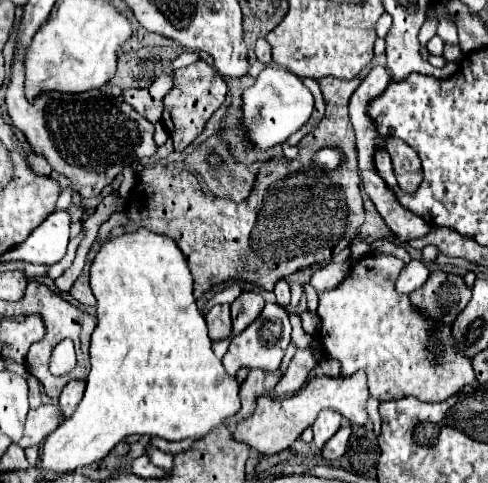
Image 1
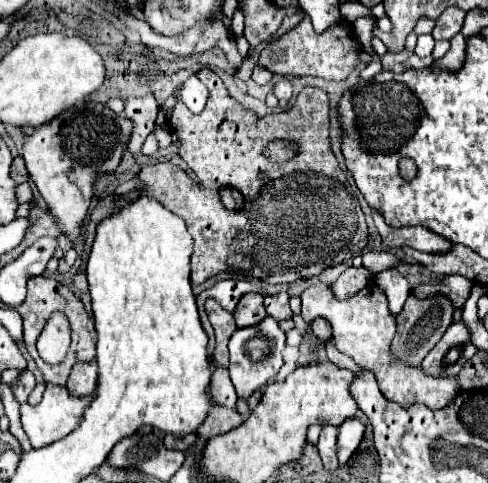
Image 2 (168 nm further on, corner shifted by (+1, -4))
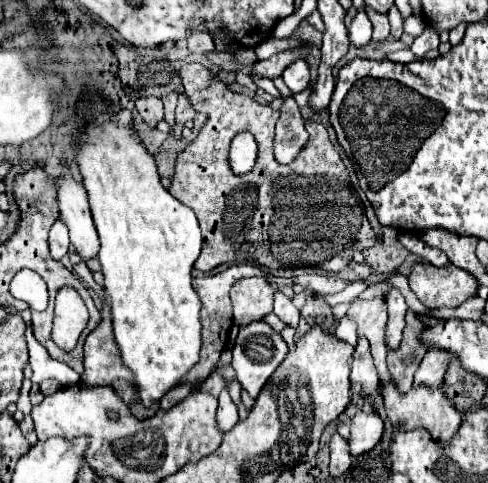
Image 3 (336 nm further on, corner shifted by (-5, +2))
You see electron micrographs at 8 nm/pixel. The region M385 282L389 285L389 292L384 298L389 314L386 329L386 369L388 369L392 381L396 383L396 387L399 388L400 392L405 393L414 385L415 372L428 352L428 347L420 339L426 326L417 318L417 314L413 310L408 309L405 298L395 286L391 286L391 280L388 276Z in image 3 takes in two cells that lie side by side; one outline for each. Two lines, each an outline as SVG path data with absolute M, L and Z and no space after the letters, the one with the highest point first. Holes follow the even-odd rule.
M388 276L385 282L389 285L389 292L384 298L389 314L386 329L386 349L387 351L392 351L394 348L399 347L401 342L403 329L406 326L408 305L401 292L395 286L391 286L391 280L389 280Z
M407 309L406 326L399 347L386 353L386 369L400 392L405 393L412 388L415 372L428 352L428 347L420 339L425 328L425 324L417 318L417 314Z

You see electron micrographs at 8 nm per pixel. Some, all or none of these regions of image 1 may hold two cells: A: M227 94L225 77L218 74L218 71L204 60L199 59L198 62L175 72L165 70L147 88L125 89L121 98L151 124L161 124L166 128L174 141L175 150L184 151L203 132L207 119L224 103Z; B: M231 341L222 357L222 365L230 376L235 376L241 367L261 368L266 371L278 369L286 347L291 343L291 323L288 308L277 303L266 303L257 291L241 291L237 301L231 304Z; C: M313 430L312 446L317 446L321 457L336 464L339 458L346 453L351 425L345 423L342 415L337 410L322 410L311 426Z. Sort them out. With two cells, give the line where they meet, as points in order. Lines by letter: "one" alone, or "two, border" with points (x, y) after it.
A: two, border (175, 72), (173, 88), (162, 100), (163, 109), (160, 123)
B: two, border (266, 303), (257, 316), (239, 334), (231, 337)
C: two, border (345, 423), (325, 442), (320, 451)

